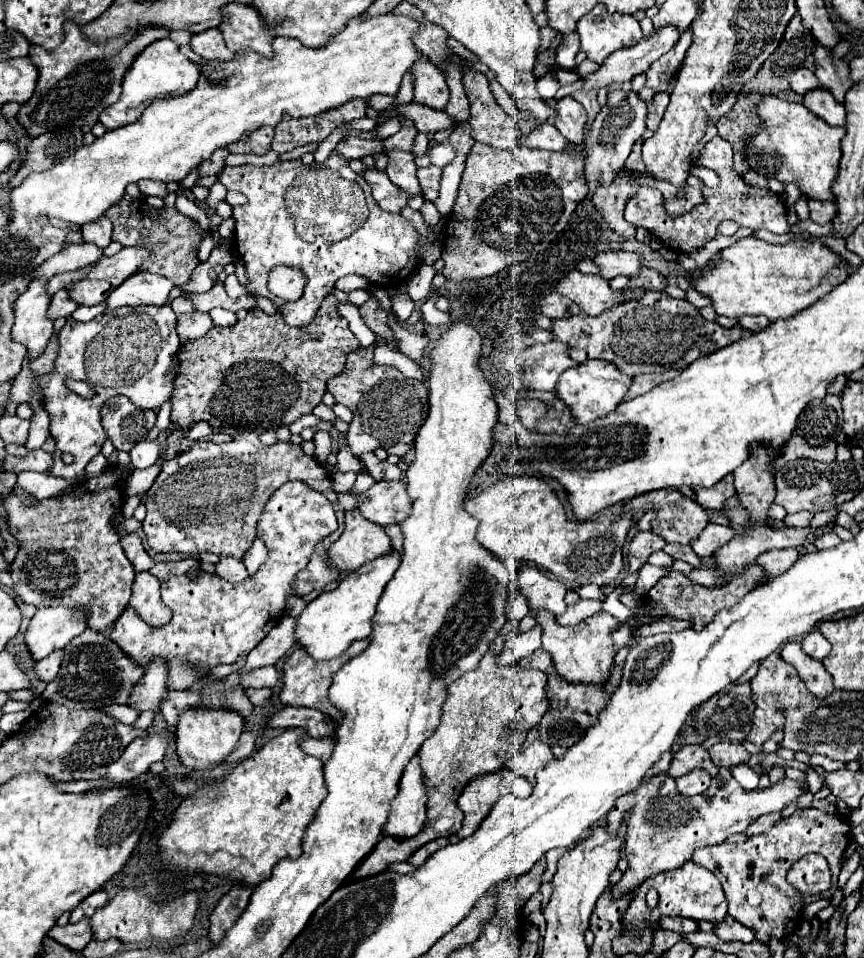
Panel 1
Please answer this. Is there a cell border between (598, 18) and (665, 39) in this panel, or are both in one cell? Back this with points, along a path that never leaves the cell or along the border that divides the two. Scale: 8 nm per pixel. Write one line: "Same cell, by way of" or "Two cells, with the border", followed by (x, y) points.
Two cells, with the border (600, 66), (615, 51), (636, 45), (636, 42), (644, 38)

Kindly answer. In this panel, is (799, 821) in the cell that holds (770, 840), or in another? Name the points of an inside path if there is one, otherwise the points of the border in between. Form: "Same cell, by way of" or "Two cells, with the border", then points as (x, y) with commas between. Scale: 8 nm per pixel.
Same cell, by way of (782, 832)

